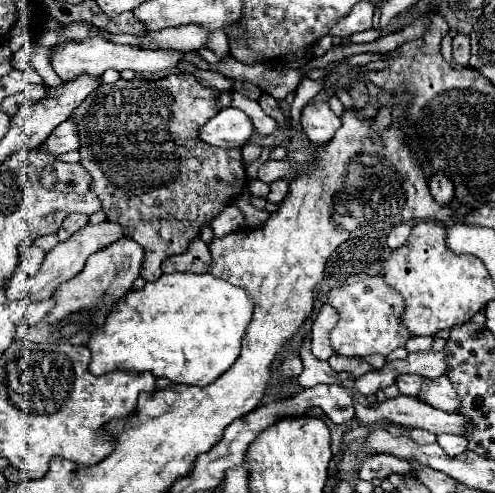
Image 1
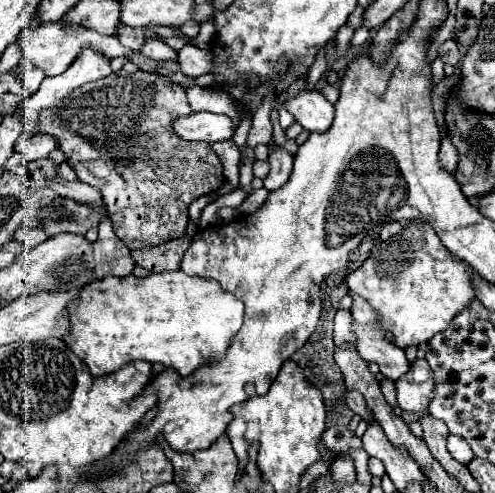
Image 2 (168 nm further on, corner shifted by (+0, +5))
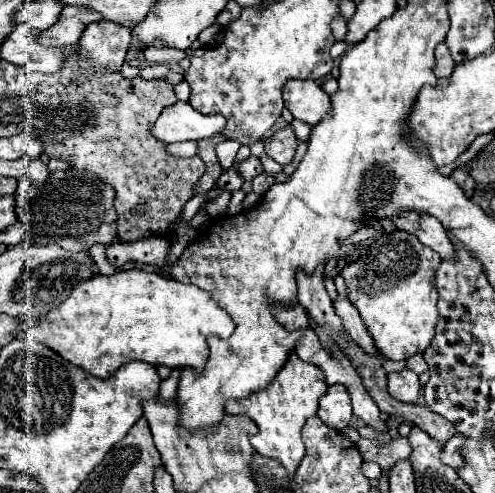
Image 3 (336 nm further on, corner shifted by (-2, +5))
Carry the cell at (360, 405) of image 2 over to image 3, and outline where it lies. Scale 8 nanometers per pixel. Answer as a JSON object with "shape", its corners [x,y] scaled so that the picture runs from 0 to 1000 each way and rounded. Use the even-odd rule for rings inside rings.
{"shape":[[[677,777],[677,781],[665,781],[657,801],[644,809],[644,834],[640,842],[653,850],[657,862],[665,862],[669,870],[697,870],[709,854],[709,809],[705,809],[705,797],[697,793],[693,781]]]}

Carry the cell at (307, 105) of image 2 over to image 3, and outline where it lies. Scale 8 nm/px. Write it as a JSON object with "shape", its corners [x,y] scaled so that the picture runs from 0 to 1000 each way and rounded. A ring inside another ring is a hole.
{"shape":[[[588,160],[572,176],[572,201],[588,233],[604,245],[624,249],[628,258],[640,254],[669,217],[665,193],[636,164]]]}

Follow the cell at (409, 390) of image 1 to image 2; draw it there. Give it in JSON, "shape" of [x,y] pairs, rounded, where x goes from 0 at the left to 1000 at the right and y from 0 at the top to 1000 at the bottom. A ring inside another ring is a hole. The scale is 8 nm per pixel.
{"shape":[[[713,651],[713,671],[721,680],[725,720],[737,732],[762,736],[778,765],[798,773],[826,753],[826,732],[818,724],[818,712],[786,696],[774,684],[774,671],[766,671],[766,663],[725,663],[725,655]]]}

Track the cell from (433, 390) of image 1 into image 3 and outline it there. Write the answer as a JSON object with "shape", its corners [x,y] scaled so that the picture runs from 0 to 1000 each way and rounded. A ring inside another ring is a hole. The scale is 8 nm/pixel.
{"shape":[[[814,748],[782,761],[782,793],[802,813],[838,817],[846,805],[846,789],[851,789],[846,761],[834,757],[830,748]]]}

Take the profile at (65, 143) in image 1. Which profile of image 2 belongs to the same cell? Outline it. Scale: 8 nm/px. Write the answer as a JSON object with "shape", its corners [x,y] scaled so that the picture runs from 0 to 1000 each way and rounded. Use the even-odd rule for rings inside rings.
{"shape":[[[79,270],[79,274],[67,274],[59,282],[42,278],[34,286],[34,310],[42,310],[51,318],[51,327],[71,327],[71,323],[87,323],[95,318],[107,302],[115,302],[115,282],[107,274],[91,274],[91,270]]]}

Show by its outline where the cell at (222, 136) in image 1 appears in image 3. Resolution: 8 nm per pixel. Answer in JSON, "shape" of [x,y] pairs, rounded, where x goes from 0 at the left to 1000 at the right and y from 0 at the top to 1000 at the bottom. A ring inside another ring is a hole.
{"shape":[[[358,205],[321,233],[313,254],[305,258],[305,274],[325,282],[329,290],[354,286],[402,286],[426,274],[438,274],[455,258],[455,241],[446,233],[410,233],[394,225],[382,209]]]}

